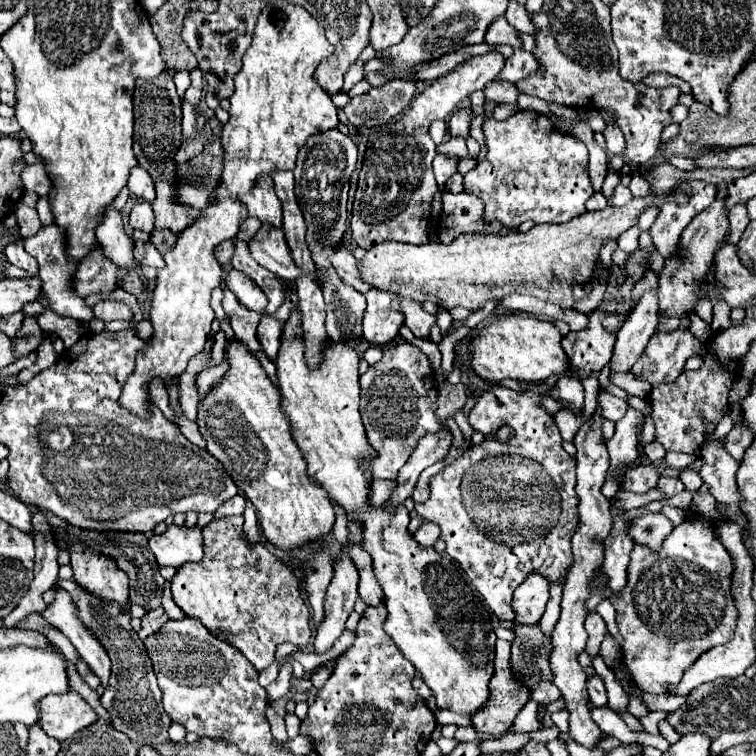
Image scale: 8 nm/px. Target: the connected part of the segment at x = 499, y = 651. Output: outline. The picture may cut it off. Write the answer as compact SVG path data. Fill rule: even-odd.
M497 639L495 644L496 652L496 674L492 676L492 702L488 702L488 706L484 706L484 712L480 710L480 714L476 714L476 718L472 718L472 726L476 732L480 734L490 734L490 736L504 736L512 730L514 726L514 718L518 716L518 712L526 706L526 702L532 698L532 692L516 680L516 674L510 666L510 644L501 639Z

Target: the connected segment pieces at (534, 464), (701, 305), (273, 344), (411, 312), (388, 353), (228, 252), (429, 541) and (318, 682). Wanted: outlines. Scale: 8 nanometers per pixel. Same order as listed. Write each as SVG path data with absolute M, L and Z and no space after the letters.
M494 386L492 390L484 392L486 396L482 398L488 398L490 396L496 396L496 400L512 400L512 416L508 420L508 426L514 430L514 436L512 440L506 440L506 442L500 442L500 440L484 440L482 444L472 444L468 450L464 450L456 460L452 460L440 474L432 476L430 480L430 498L424 502L424 504L416 504L416 512L418 516L422 518L422 522L432 522L432 524L438 524L440 526L440 540L444 540L446 544L446 554L450 558L454 558L462 570L466 572L466 576L470 578L470 582L476 586L476 590L482 594L484 602L488 604L488 608L500 618L500 620L512 620L514 614L512 614L512 592L530 576L530 574L542 574L544 578L550 580L550 584L564 584L566 582L566 574L568 570L572 568L572 536L578 528L578 496L576 496L576 458L566 454L566 450L562 448L562 436L558 432L558 426L552 418L552 414L548 414L542 406L540 406L540 400L542 400L542 394L536 394L536 392L514 392L514 390L508 390L508 388L502 388L502 386Z
M704 298L704 300L699 301L693 311L706 323L712 322L713 305L709 299Z
M290 288L290 296L286 298L286 302L272 314L272 316L264 316L258 324L258 332L256 332L256 338L264 350L264 354L276 362L276 354L278 354L278 348L280 348L280 334L282 334L282 326L284 322L288 320L288 314L292 310L292 304L296 306L298 300L296 300L296 290Z
M398 296L398 300L400 300L400 312L404 314L404 326L410 328L414 336L428 340L430 326L436 322L436 316L428 314L424 306L412 298Z
M400 342L392 348L386 348L384 358L360 376L360 416L366 428L366 438L376 450L376 456L364 462L374 478L394 480L424 432L440 430L440 424L436 422L438 386L432 378L428 378L428 370L432 368L426 354L422 354L414 344Z
M224 240L224 242L220 242L218 246L216 246L216 250L214 250L214 256L216 256L216 260L218 262L222 262L220 266L226 270L228 266L232 266L230 264L230 256L232 256L232 242L230 240Z
M422 524L418 530L416 530L416 542L420 546L426 546L426 548L432 548L438 540L438 530L436 526L432 524Z
M332 660L328 666L322 666L322 664L320 664L320 666L316 666L314 670L310 670L310 682L312 682L312 686L314 686L314 688L322 688L324 682L330 678L334 666L336 666L336 662Z

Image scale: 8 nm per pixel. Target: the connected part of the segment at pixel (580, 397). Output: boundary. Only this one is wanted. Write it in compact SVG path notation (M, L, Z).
M560 378L556 388L552 390L552 396L556 396L562 402L584 402L584 388L582 382L576 378Z

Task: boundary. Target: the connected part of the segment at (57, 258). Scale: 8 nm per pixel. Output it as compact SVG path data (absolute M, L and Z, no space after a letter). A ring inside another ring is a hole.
M54 224L42 226L34 236L24 238L24 250L30 256L34 256L40 266L38 278L42 280L42 290L48 294L48 302L52 302L50 310L54 310L60 316L76 318L80 322L90 322L94 318L92 306L88 306L84 302L84 298L76 298L76 294L72 294L72 290L68 290L68 274L72 274L72 270L76 270L76 268L68 266L68 262L64 262L64 238L60 238L60 228Z

